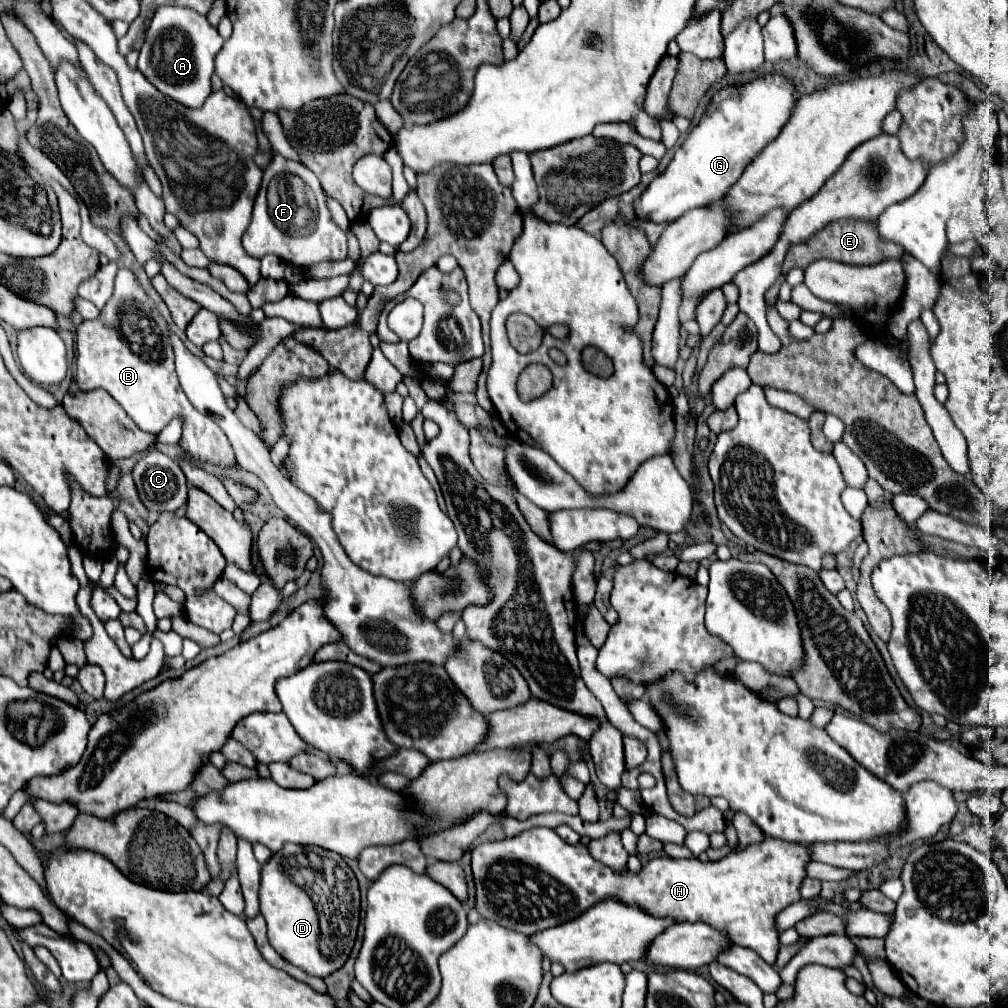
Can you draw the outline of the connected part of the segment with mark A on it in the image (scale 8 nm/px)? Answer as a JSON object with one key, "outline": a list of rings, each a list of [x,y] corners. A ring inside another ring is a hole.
{"outline":[[[161,6],[149,24],[147,38],[139,54],[139,70],[165,96],[189,108],[201,108],[205,98],[211,94],[215,56],[221,46],[223,38],[205,16],[183,6]]]}

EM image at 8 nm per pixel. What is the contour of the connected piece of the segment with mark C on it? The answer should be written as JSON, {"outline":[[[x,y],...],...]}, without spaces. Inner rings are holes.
{"outline":[[[159,450],[147,452],[133,470],[143,504],[155,512],[173,512],[187,502],[187,480],[179,464]]]}

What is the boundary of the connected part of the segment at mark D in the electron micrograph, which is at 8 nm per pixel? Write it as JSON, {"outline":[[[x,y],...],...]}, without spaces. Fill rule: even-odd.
{"outline":[[[285,844],[261,868],[259,904],[261,916],[267,922],[269,944],[293,966],[311,976],[325,978],[331,972],[339,970],[349,958],[359,928],[359,884],[351,868],[339,854],[319,846]]]}

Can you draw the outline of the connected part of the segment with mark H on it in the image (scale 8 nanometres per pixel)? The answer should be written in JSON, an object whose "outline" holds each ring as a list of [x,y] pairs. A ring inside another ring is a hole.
{"outline":[[[529,828],[513,838],[505,838],[505,840],[499,840],[499,842],[487,842],[487,844],[481,844],[473,850],[473,860],[471,860],[471,866],[473,866],[473,876],[475,876],[475,886],[477,886],[477,912],[481,914],[481,918],[487,918],[487,920],[493,920],[505,928],[511,928],[511,930],[517,930],[517,932],[523,932],[523,934],[535,934],[535,932],[541,932],[541,930],[547,930],[547,928],[553,928],[553,926],[559,926],[567,920],[573,920],[577,918],[581,912],[589,910],[593,904],[605,900],[605,898],[613,898],[613,900],[621,900],[625,904],[639,904],[639,908],[643,908],[645,912],[651,912],[655,916],[673,916],[675,920],[679,922],[707,922],[711,924],[713,928],[719,928],[723,932],[727,932],[727,936],[739,944],[739,946],[745,946],[745,948],[753,948],[767,964],[775,964],[775,958],[777,958],[777,952],[779,952],[779,932],[775,928],[775,916],[789,904],[797,902],[801,898],[799,894],[799,888],[801,888],[801,882],[805,880],[807,876],[807,870],[805,866],[811,862],[811,854],[809,854],[809,844],[799,844],[799,842],[783,842],[783,840],[775,840],[771,836],[765,836],[763,842],[759,844],[749,844],[747,848],[743,848],[743,852],[733,852],[717,862],[701,862],[697,858],[689,858],[689,860],[675,860],[675,858],[669,858],[669,856],[659,856],[655,860],[651,860],[647,866],[641,868],[639,874],[615,874],[611,868],[603,866],[601,862],[597,862],[589,850],[583,846],[583,844],[567,844],[563,842],[555,830],[551,828]]]}

